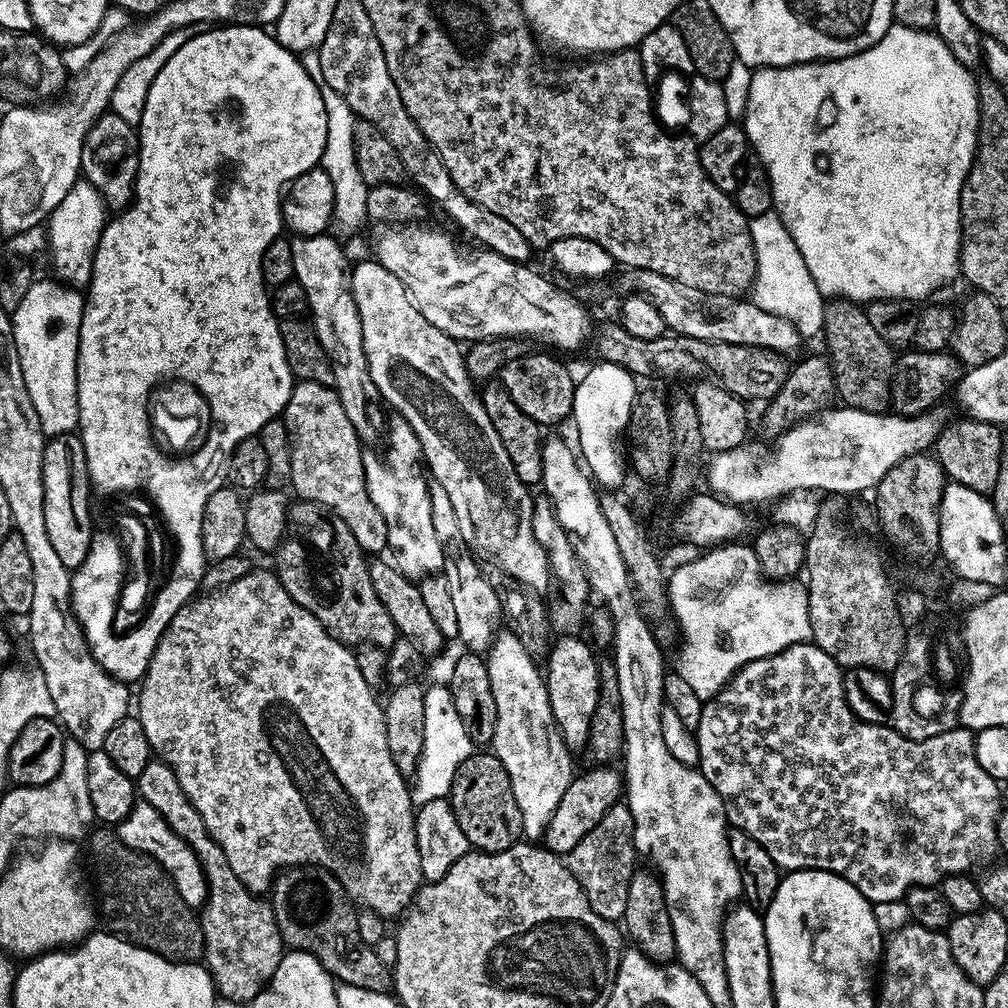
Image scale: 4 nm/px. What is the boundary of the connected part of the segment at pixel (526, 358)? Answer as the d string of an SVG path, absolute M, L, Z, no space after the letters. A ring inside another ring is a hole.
M529 350L524 356L508 362L498 373L498 383L508 391L510 398L514 398L518 410L522 410L522 414L529 416L535 424L560 424L571 417L577 381L574 376L572 380L562 361L544 352Z

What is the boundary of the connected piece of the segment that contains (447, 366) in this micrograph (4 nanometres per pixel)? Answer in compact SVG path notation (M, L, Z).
M375 258L367 259L362 261L357 268L355 265L351 269L350 279L354 302L358 306L358 318L362 318L362 346L366 350L366 362L369 364L370 376L380 391L381 401L389 409L392 407L391 411L395 415L406 418L406 422L410 422L414 434L418 434L418 438L422 442L427 471L430 473L431 479L440 484L442 490L446 490L446 495L450 498L451 504L454 505L454 514L458 514L458 530L464 541L468 543L468 547L473 550L480 547L486 555L496 559L495 563L503 572L510 574L513 581L519 582L525 589L537 594L544 594L548 584L550 588L553 583L553 578L552 571L548 568L546 550L542 550L542 546L538 544L538 538L534 538L534 530L532 529L532 501L534 496L533 493L528 493L531 492L529 485L524 484L522 478L518 478L518 474L514 470L514 462L510 462L510 454L506 454L506 446L502 446L502 438L498 438L498 430L494 430L494 422L490 422L490 414L486 414L481 393L467 372L466 365L464 365L465 353L462 351L461 345L442 330L438 330L438 326L434 326L430 322L426 322L426 318L422 318L422 314L412 303L412 297L405 292L404 284L398 278L394 278L394 274L390 274L390 270L386 270L386 266L379 264Z

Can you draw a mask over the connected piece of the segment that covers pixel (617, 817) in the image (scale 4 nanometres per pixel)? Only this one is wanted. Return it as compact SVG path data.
M621 802L602 814L602 822L566 854L568 869L578 878L594 914L613 922L624 919L626 890L630 890L630 878L638 867L638 853L634 846L634 814L627 803Z

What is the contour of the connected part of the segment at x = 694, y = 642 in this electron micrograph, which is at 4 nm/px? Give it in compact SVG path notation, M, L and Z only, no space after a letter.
M729 542L723 546L713 547L711 550L700 554L697 560L688 560L685 564L680 564L676 569L671 569L670 575L667 577L668 582L668 601L672 603L672 614L675 623L680 628L680 636L684 641L680 644L680 665L678 671L682 678L686 678L686 682L694 689L694 694L698 694L700 700L712 700L723 690L732 675L742 666L746 666L750 662L754 662L758 658L766 658L778 654L782 650L786 650L795 644L806 644L812 639L812 631L810 630L810 610L808 609L808 590L803 583L795 584L795 579L787 580L770 580L760 570L760 563L756 557L756 552L747 543Z

